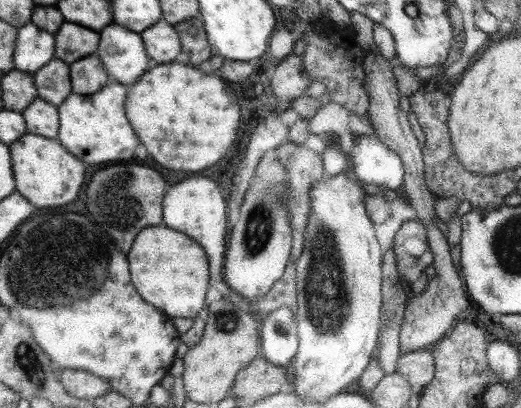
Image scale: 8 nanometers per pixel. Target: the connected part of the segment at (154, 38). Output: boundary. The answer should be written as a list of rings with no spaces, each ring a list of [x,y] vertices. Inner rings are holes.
[[[157,21],[156,25],[143,30],[140,35],[148,56],[155,64],[171,63],[174,56],[180,52],[179,36],[170,28],[170,23]]]

